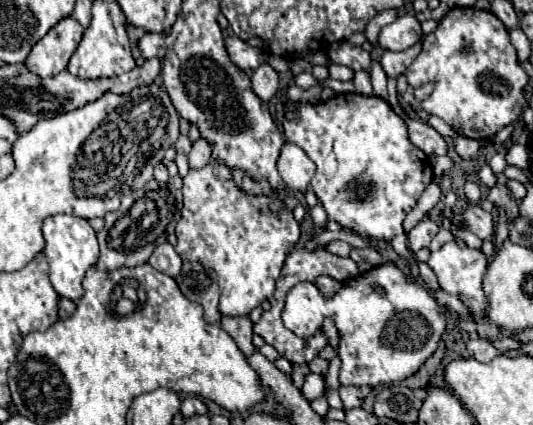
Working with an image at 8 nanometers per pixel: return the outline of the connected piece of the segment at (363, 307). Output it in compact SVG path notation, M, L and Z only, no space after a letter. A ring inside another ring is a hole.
M394 264L376 266L348 282L334 296L324 296L316 284L300 282L288 296L282 312L284 326L300 338L312 338L322 330L322 320L330 316L340 332L340 384L380 386L400 382L418 372L434 354L446 328L444 308L428 294L422 284L406 282L406 276ZM382 288L384 294L376 292Z

